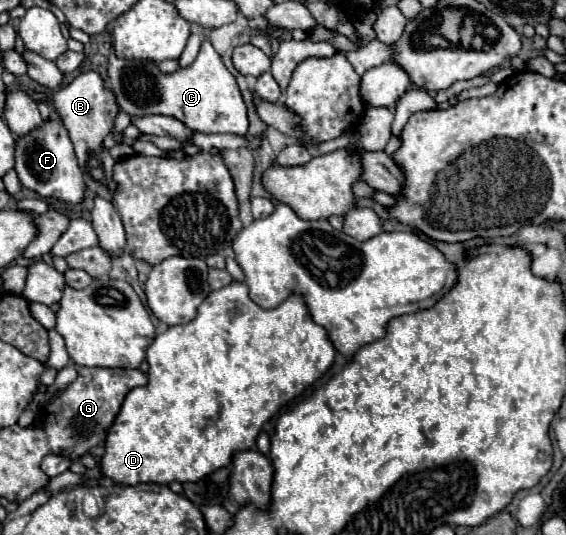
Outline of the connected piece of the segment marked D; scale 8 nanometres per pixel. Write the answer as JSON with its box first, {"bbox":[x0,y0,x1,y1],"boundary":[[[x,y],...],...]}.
{"bbox":[101,281,335,485],"boundary":[[[233,281],[229,287],[211,291],[209,297],[205,299],[205,303],[201,303],[197,317],[185,325],[173,325],[169,327],[165,333],[157,335],[155,341],[149,345],[147,349],[147,361],[149,361],[149,383],[143,389],[133,389],[127,393],[121,411],[117,413],[113,425],[107,429],[107,439],[105,439],[105,453],[101,457],[101,473],[105,477],[109,477],[113,483],[117,485],[137,485],[141,481],[153,481],[153,483],[163,483],[169,485],[171,481],[181,481],[181,483],[195,483],[211,473],[215,473],[221,467],[229,467],[233,463],[233,455],[237,451],[249,451],[255,447],[257,443],[257,435],[263,427],[265,421],[269,421],[273,415],[279,413],[281,407],[285,407],[289,401],[293,401],[295,397],[303,395],[305,389],[309,389],[333,363],[335,357],[335,349],[329,343],[329,337],[325,333],[325,329],[317,323],[313,323],[305,303],[301,297],[291,295],[285,303],[281,303],[275,309],[261,309],[257,307],[251,299],[249,299],[249,289],[245,283],[237,283]]]}

